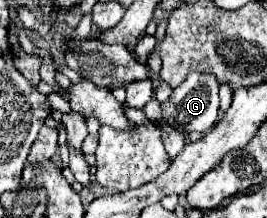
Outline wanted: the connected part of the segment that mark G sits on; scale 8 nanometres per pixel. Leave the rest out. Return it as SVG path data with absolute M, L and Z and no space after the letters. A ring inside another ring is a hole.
M191 71L187 79L173 89L171 97L161 103L161 119L167 121L173 129L181 129L185 133L191 131L207 133L215 125L217 115L219 115L219 83L209 73L205 75L205 73Z

